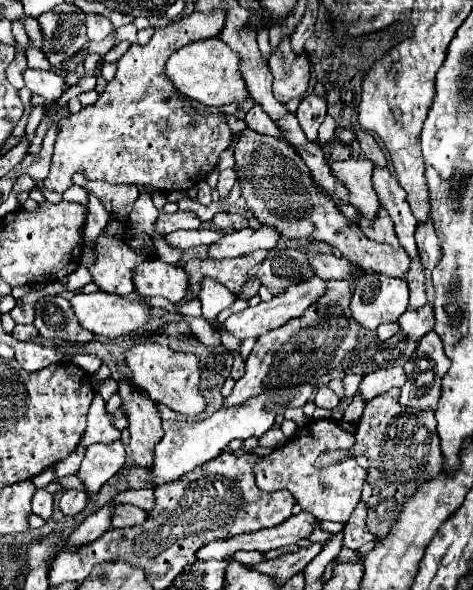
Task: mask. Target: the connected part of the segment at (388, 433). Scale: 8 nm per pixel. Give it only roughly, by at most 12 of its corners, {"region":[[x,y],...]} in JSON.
{"region":[[366,403],[354,455],[370,461],[366,527],[378,539],[402,499],[444,465],[434,415]]}

